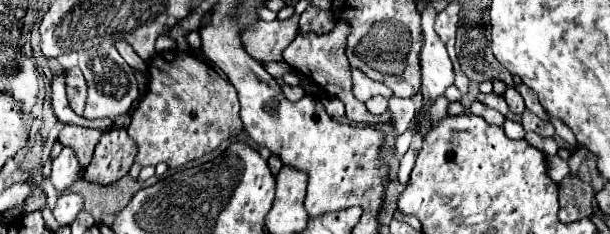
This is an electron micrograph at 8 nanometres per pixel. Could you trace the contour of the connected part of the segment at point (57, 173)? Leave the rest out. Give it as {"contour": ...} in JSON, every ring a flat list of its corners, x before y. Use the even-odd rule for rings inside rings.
{"contour":[[63,147,63,151,53,159,51,183,55,185,55,189,63,191,79,177,81,177,81,165,75,157,75,151,71,147]]}

